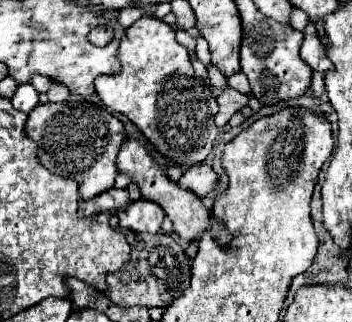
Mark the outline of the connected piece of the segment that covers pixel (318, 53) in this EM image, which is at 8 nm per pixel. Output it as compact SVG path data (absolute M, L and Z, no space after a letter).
M309 20L305 30L305 40L301 44L301 58L313 68L313 70L319 70L319 72L327 72L331 70L333 62L327 58L325 54L325 46L321 44L319 36L317 36L317 30L315 30L315 24Z

